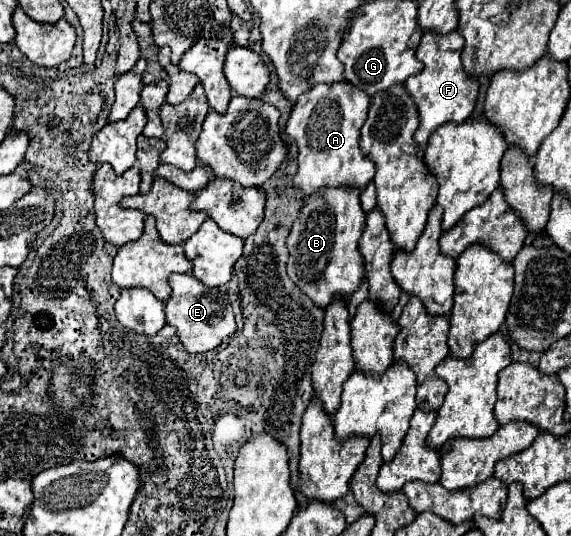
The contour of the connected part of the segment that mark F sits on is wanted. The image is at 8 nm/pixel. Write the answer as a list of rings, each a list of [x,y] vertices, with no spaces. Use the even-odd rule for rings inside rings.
[[[426,32],[420,40],[416,58],[424,64],[424,70],[418,76],[406,80],[406,90],[416,104],[418,120],[420,120],[420,126],[414,132],[414,146],[408,148],[408,152],[412,154],[418,154],[418,148],[426,148],[428,138],[436,132],[438,126],[448,122],[462,124],[474,110],[478,96],[478,82],[474,78],[468,78],[462,68],[462,60],[460,60],[462,46],[464,46],[464,38],[460,38],[458,32],[450,32],[448,36]]]

